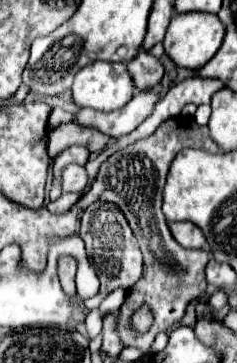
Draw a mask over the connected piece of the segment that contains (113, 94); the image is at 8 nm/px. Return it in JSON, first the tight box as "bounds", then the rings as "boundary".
{"bounds":[71,61,135,113],"boundary":[[[95,61],[75,75],[71,91],[73,91],[73,103],[77,107],[93,107],[97,111],[107,113],[107,111],[115,111],[115,109],[123,107],[133,97],[135,85],[133,85],[133,79],[123,63]]]}

